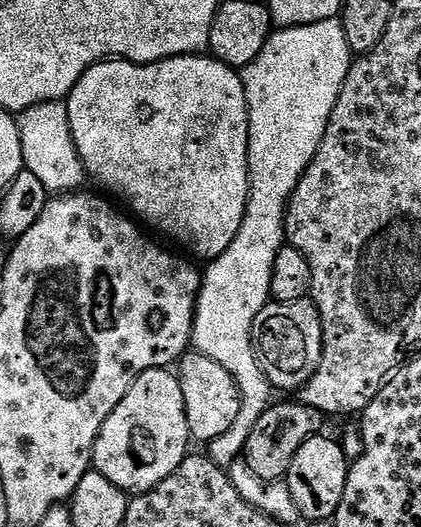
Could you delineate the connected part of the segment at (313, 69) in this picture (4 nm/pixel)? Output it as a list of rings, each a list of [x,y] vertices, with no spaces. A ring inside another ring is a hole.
[[[335,17],[330,20],[322,20],[318,24],[277,29],[268,35],[268,42],[262,48],[259,56],[248,66],[243,67],[242,70],[244,91],[246,92],[246,100],[248,101],[248,203],[246,204],[242,226],[238,228],[238,236],[234,236],[234,244],[230,244],[230,248],[226,248],[226,252],[222,256],[211,259],[207,263],[208,271],[206,269],[203,271],[202,281],[199,283],[198,293],[195,297],[196,315],[192,317],[192,337],[190,341],[195,353],[210,356],[210,360],[218,360],[218,364],[222,364],[222,368],[226,368],[226,372],[230,372],[230,376],[234,376],[234,384],[240,393],[241,418],[234,420],[234,424],[227,436],[207,443],[206,446],[207,453],[210,455],[212,461],[217,462],[225,468],[231,466],[233,462],[237,461],[243,455],[246,440],[250,440],[250,432],[254,432],[254,424],[260,419],[262,412],[266,412],[274,402],[274,397],[272,398],[272,394],[274,395],[272,381],[262,372],[260,362],[256,359],[256,350],[252,346],[252,325],[258,316],[258,312],[262,312],[262,308],[268,305],[270,301],[270,272],[274,270],[274,256],[278,256],[278,252],[286,244],[284,237],[284,212],[288,209],[288,201],[298,184],[298,180],[306,172],[310,160],[314,160],[314,156],[318,152],[318,144],[322,144],[322,136],[326,136],[326,124],[334,112],[334,104],[338,104],[338,96],[342,92],[342,84],[350,72],[353,61],[354,55],[352,49],[346,44],[346,32],[342,28],[339,17]]]

